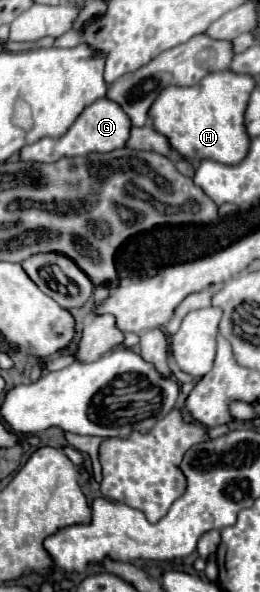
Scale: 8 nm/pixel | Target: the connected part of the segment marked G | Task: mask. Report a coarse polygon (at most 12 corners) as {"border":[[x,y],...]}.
{"border":[[109,98],[83,108],[61,138],[39,138],[21,160],[113,152],[131,120]]}

